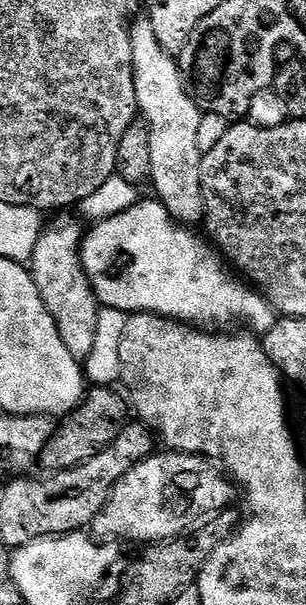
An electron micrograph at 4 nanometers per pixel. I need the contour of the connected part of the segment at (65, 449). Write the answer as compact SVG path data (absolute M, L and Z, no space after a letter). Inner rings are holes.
M96 385L86 390L86 398L73 412L66 414L58 422L55 434L49 439L37 461L44 465L44 470L60 473L63 469L72 469L105 451L113 439L123 430L129 421L129 405L124 394L118 388Z

